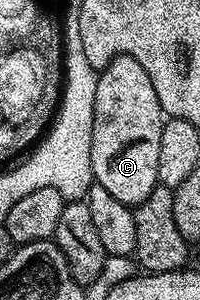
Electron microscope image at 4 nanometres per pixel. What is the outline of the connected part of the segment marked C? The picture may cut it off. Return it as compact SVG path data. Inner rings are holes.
M119 54L104 70L98 71L93 100L93 136L91 137L91 176L94 185L105 188L121 204L137 207L159 185L157 159L161 157L161 128L165 115L153 92L149 72L133 60Z

